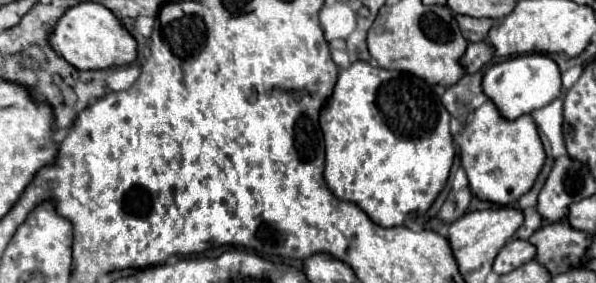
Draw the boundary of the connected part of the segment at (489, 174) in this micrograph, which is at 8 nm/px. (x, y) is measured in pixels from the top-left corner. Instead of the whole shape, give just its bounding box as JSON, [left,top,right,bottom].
[457,101,545,205]

